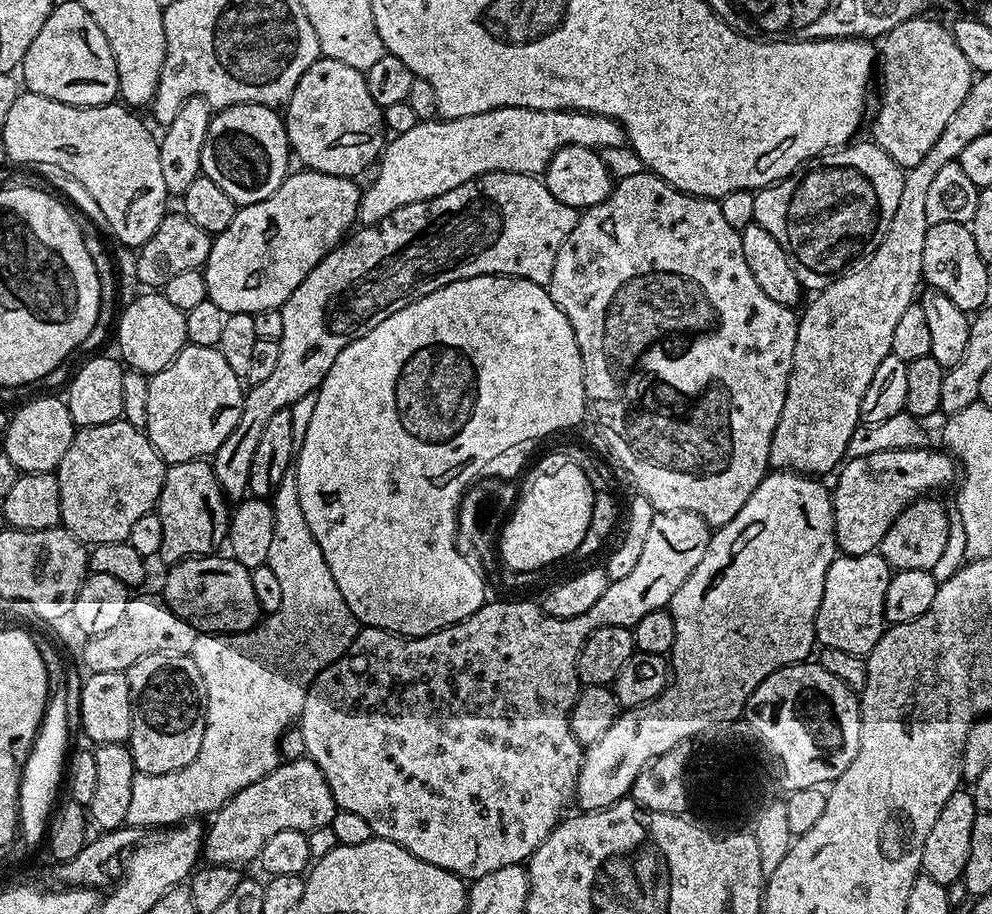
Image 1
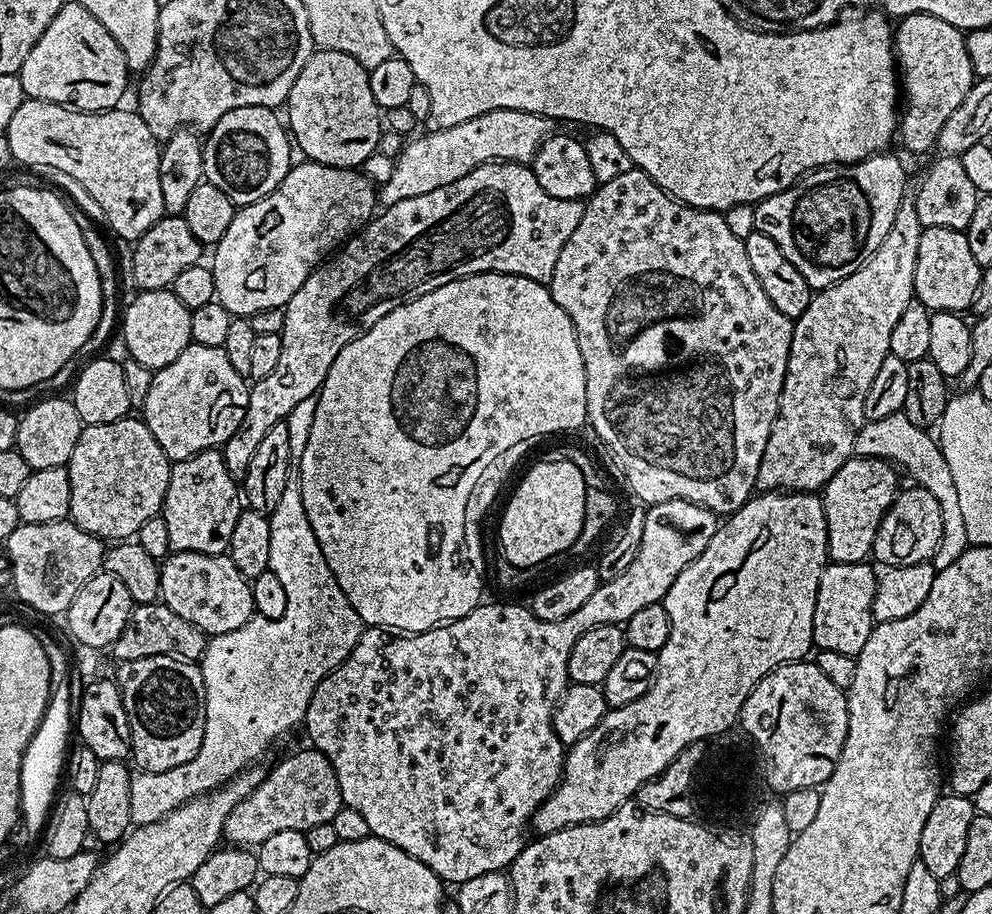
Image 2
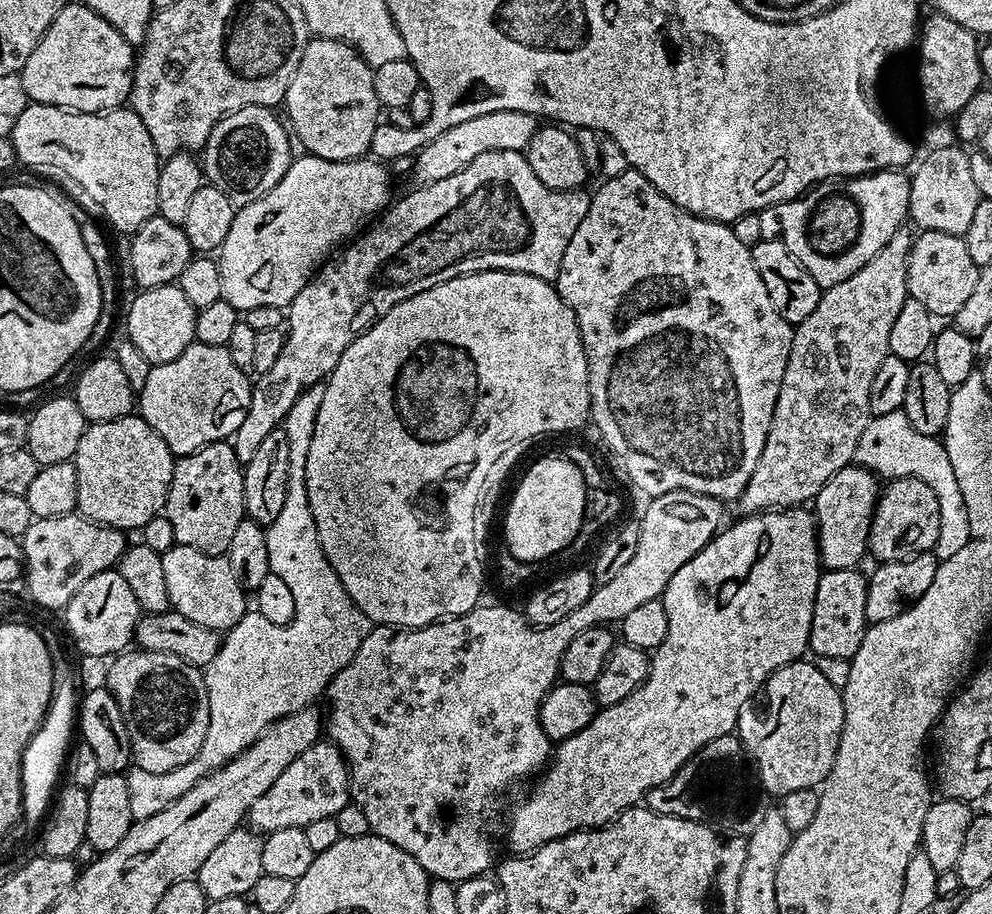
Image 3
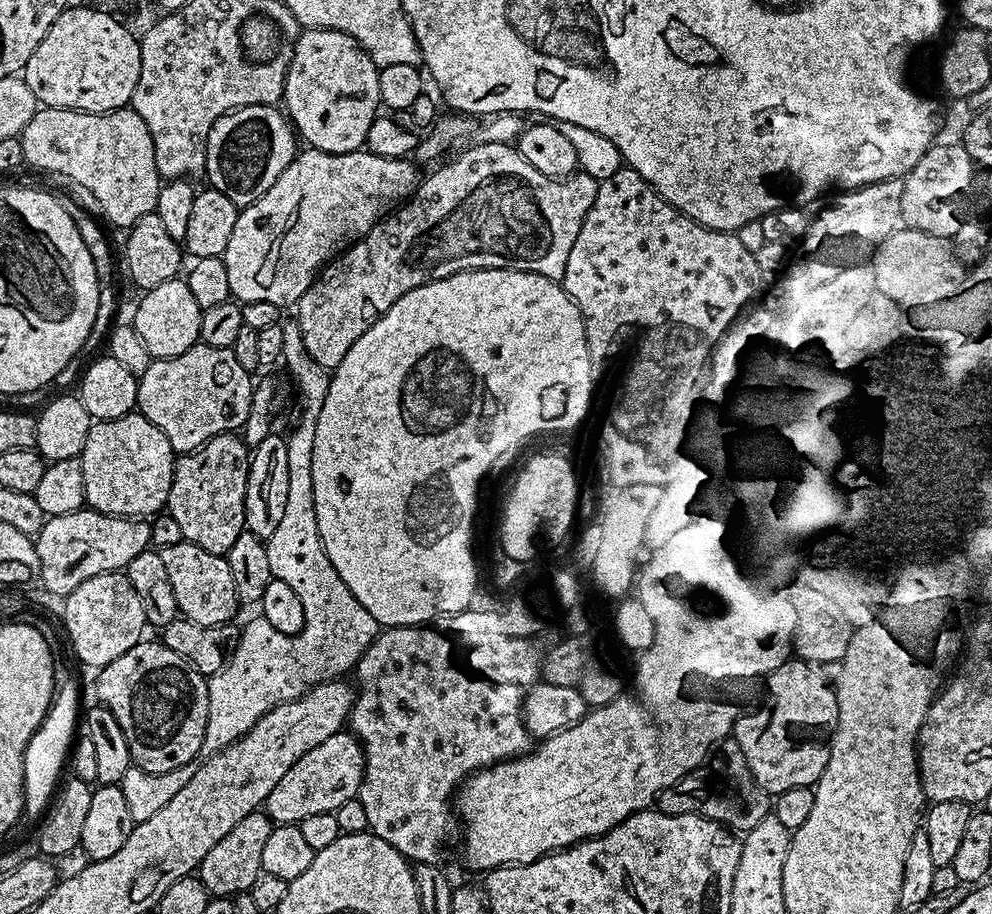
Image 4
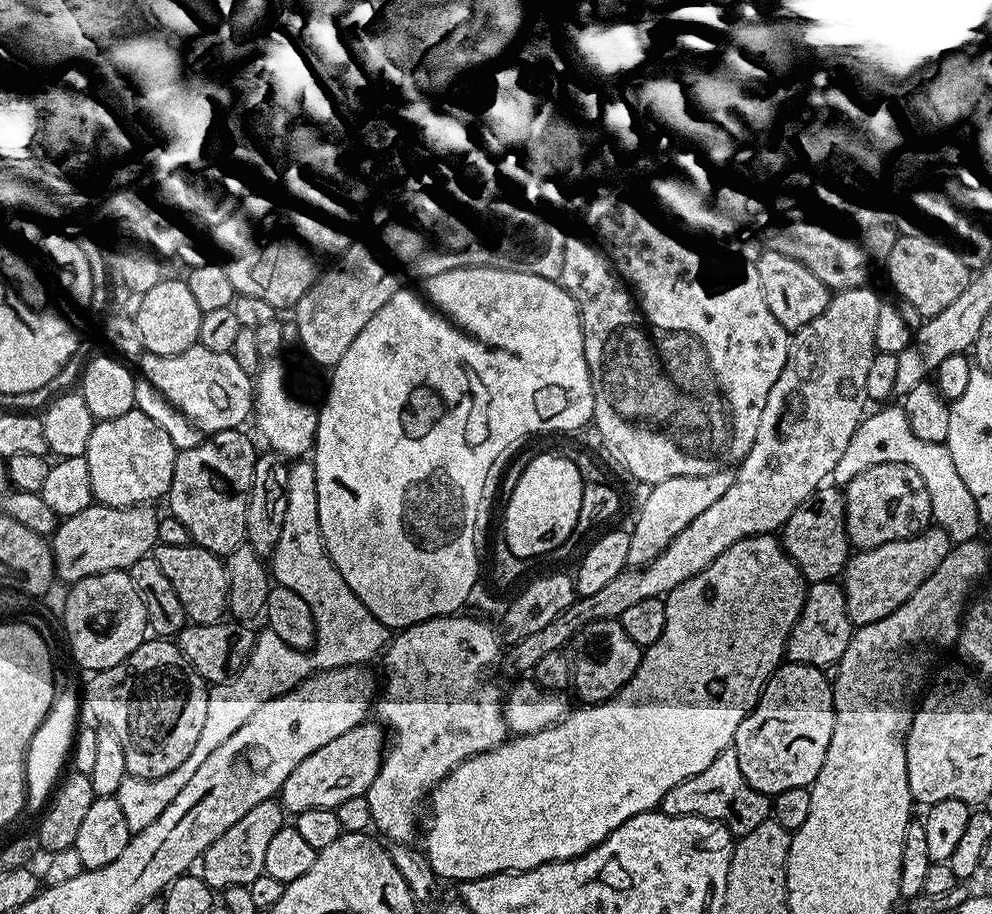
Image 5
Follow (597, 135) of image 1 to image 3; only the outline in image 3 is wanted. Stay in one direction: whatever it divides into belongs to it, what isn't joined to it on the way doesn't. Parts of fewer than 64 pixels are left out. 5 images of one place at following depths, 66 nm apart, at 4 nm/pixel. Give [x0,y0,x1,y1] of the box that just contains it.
[414,110,537,184]

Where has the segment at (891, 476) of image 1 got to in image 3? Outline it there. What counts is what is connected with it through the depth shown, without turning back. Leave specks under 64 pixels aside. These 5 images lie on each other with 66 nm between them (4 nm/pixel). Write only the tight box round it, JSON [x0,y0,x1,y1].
[814,466,880,569]

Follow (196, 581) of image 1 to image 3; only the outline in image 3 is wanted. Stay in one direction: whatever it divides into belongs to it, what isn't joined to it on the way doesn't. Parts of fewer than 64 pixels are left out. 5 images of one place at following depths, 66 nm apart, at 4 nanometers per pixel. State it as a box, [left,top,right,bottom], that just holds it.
[160,543,250,634]

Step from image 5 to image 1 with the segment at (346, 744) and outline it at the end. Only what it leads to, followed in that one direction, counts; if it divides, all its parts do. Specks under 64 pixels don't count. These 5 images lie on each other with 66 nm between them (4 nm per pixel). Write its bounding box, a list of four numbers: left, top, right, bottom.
[203,760,337,866]

